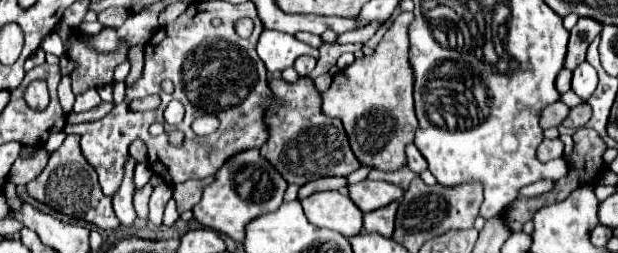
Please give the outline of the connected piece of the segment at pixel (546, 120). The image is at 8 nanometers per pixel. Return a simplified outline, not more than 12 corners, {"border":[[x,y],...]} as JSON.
{"border":[[561,101],[541,111],[543,129],[559,127],[569,107]]}

